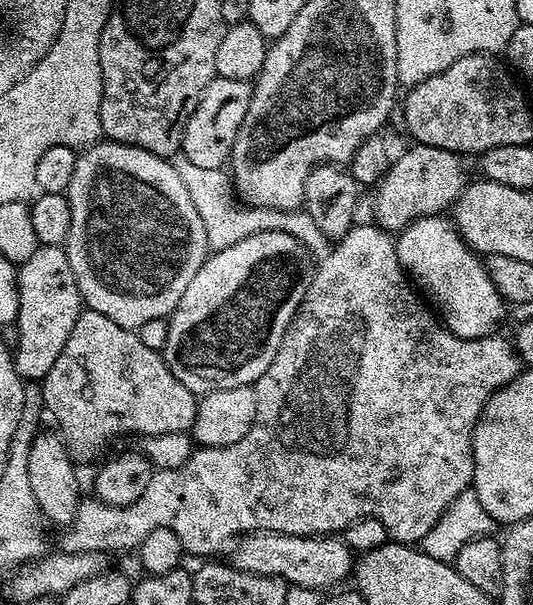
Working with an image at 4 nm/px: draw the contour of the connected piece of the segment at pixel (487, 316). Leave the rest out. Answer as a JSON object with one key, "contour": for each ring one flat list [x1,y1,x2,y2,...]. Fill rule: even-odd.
{"contour":[[447,216,419,217,400,230,395,242,400,266,423,290,450,332,474,338,490,337,499,330,496,328,503,323,506,308,504,296,481,254,468,245]]}

